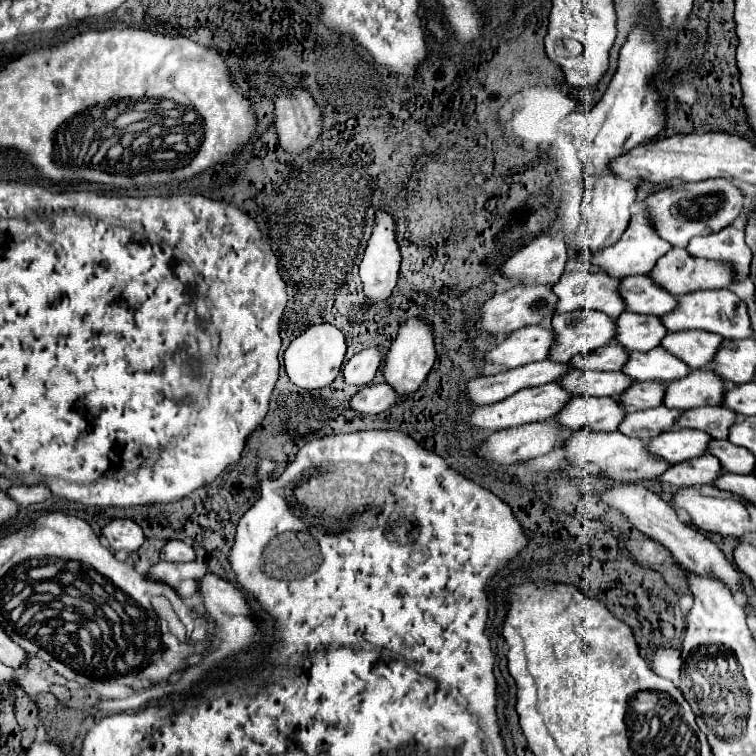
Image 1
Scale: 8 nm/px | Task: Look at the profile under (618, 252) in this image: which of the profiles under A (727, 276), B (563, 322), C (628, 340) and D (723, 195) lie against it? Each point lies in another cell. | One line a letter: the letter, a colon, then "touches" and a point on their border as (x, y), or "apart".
A: touches (658, 260)
B: apart
C: apart
D: touches (656, 229)

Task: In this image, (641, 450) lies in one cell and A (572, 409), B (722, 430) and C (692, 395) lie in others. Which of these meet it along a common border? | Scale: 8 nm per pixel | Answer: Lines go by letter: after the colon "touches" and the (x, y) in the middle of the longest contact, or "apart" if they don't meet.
A: touches (595, 430)
B: apart
C: apart

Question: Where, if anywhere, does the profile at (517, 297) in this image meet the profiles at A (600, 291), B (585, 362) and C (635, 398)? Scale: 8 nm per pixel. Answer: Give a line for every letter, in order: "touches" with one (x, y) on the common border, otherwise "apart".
A: touches (556, 296)
B: apart
C: apart

